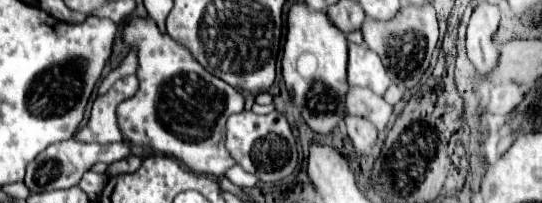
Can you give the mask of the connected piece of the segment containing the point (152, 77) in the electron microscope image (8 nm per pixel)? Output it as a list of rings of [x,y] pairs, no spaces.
[[[131,19],[127,27],[123,29],[123,39],[133,47],[139,47],[139,91],[131,99],[123,101],[119,105],[119,127],[123,127],[125,139],[129,139],[135,145],[151,147],[153,151],[165,153],[165,155],[175,155],[183,165],[187,165],[191,171],[207,173],[221,177],[237,165],[237,161],[229,155],[225,147],[225,123],[229,115],[243,111],[243,97],[237,89],[227,85],[225,81],[217,79],[215,75],[207,73],[195,59],[193,55],[185,49],[179,47],[169,35],[161,35],[153,19]]]

